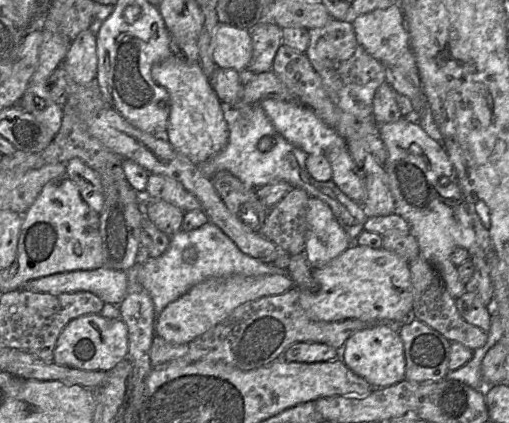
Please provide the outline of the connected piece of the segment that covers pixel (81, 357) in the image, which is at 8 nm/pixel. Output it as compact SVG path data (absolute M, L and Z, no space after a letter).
M87 314L70 321L60 333L53 361L62 366L86 371L108 371L127 357L128 329L121 318L108 319Z

